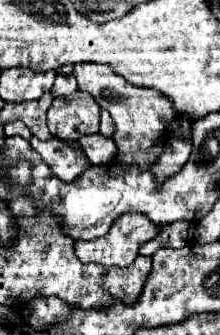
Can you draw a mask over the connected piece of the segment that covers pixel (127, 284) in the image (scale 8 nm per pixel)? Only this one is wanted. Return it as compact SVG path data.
M139 255L133 265L125 269L107 269L103 277L103 287L117 299L123 299L127 303L133 303L151 271L151 257Z

